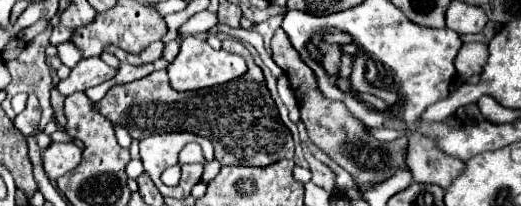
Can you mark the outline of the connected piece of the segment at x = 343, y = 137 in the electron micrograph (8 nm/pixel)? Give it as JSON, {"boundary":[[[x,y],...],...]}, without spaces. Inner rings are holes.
{"boundary":[[[279,28],[271,40],[273,48],[273,60],[275,64],[287,74],[291,82],[291,90],[299,102],[301,110],[301,122],[307,128],[307,134],[311,142],[329,154],[331,160],[335,160],[343,170],[347,170],[357,186],[365,184],[379,184],[391,178],[397,170],[405,168],[405,152],[407,152],[407,138],[397,138],[393,142],[379,142],[373,136],[367,134],[367,126],[357,120],[343,102],[333,102],[325,98],[317,88],[317,78],[313,70],[295,54],[295,48],[291,42],[287,42],[287,36]]]}

